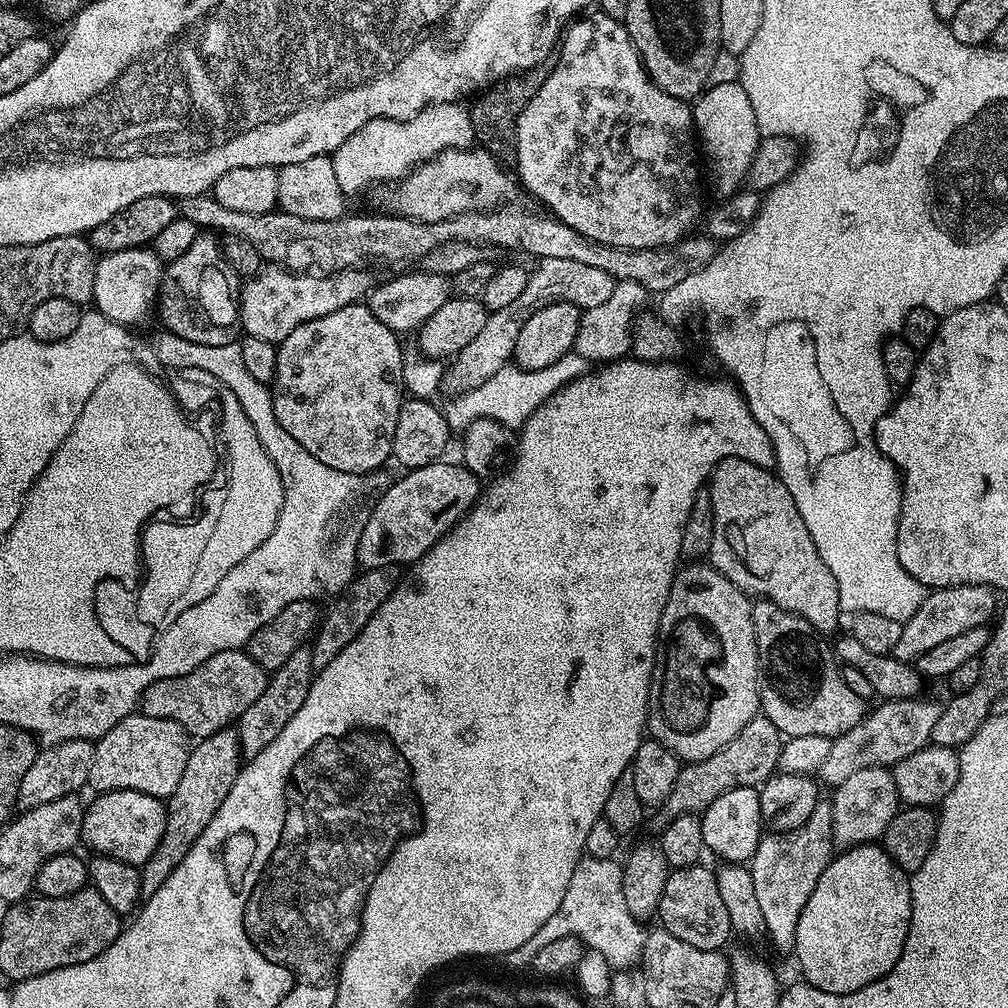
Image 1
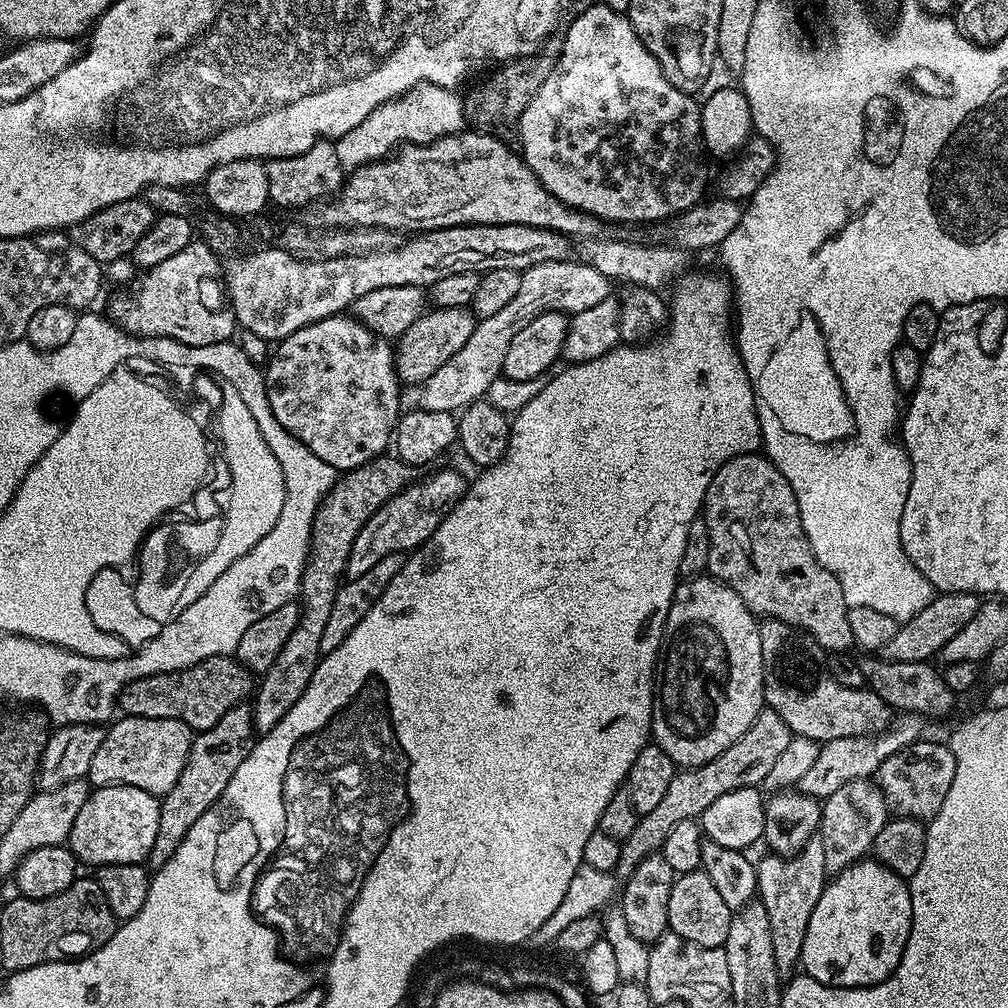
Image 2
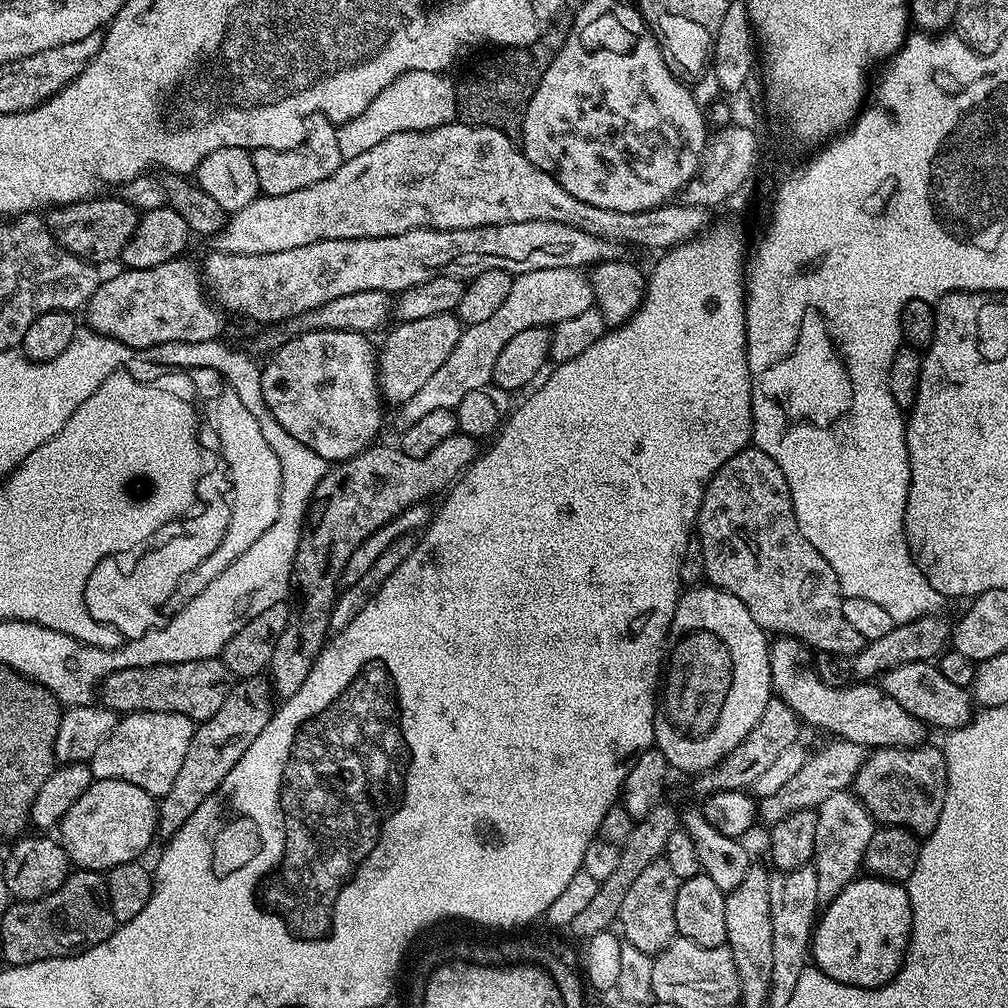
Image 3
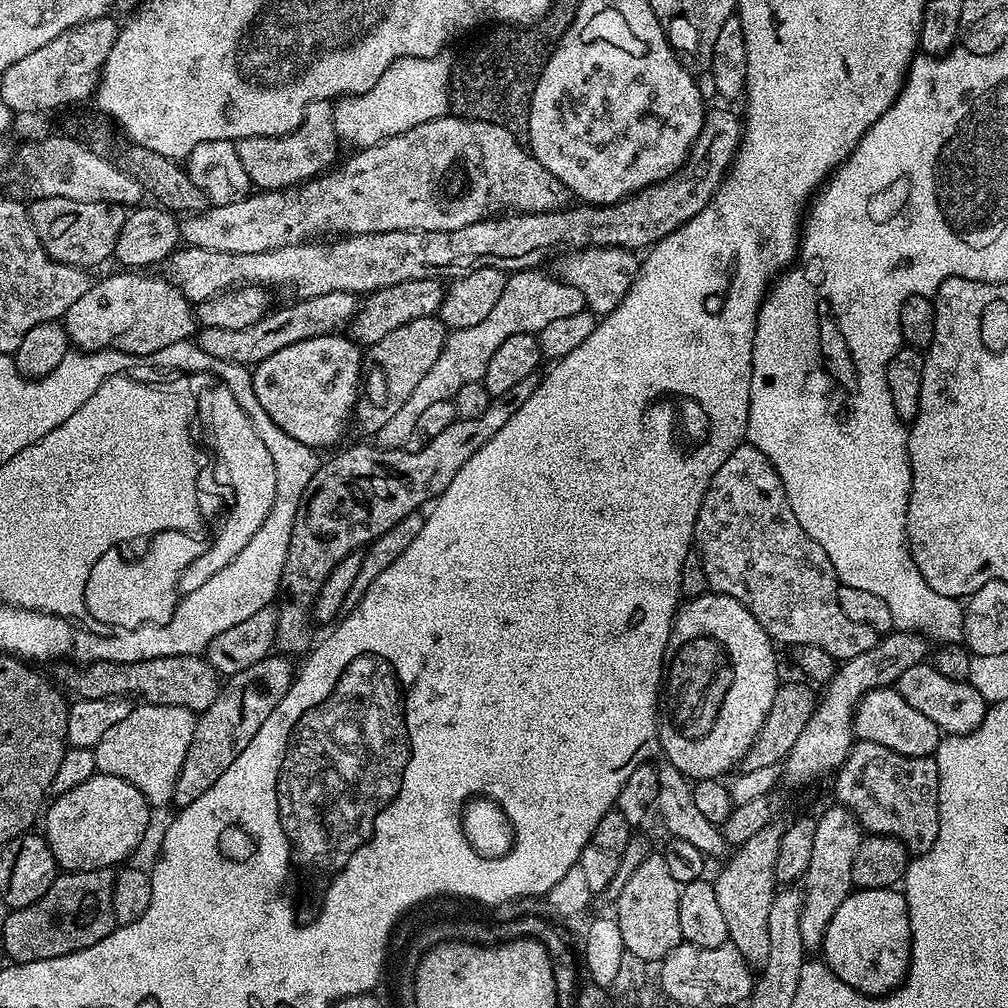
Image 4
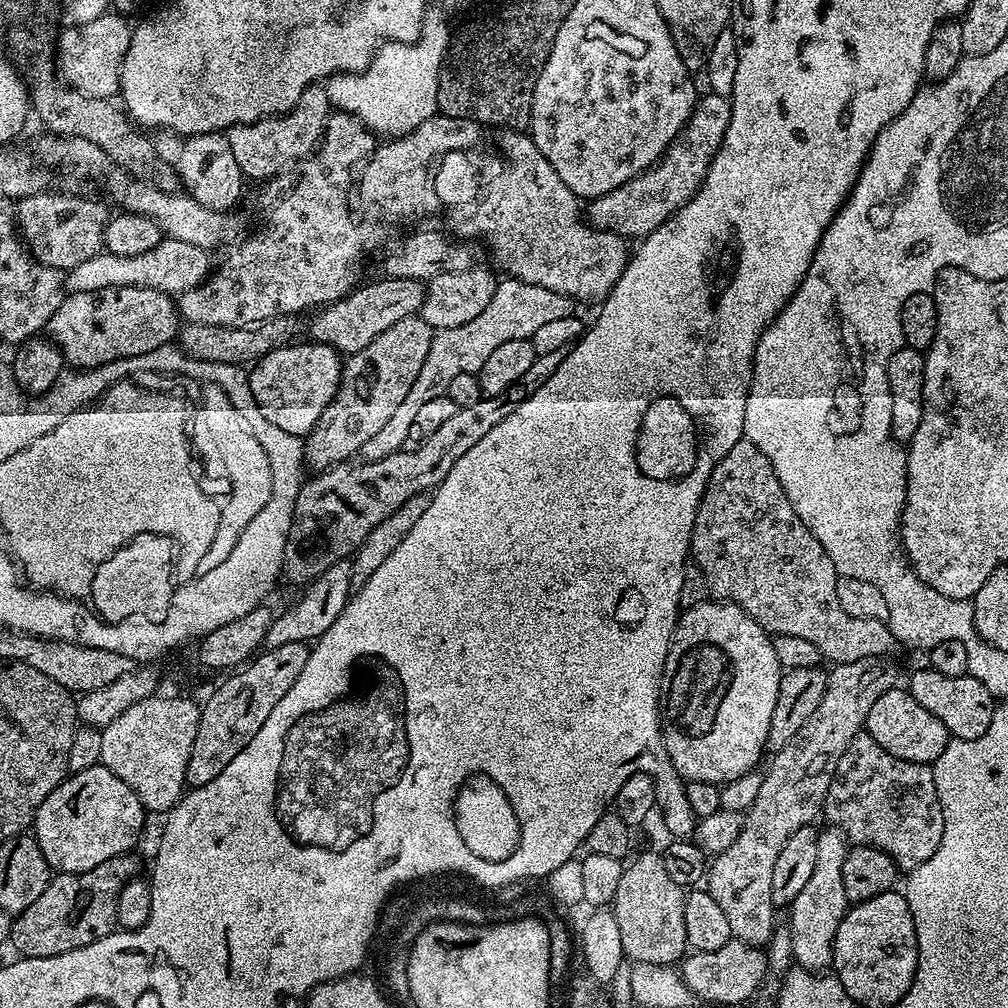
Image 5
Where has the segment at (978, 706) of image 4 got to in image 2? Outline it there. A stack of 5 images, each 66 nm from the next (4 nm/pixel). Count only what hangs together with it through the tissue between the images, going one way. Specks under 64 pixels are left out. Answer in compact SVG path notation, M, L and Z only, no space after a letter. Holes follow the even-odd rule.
M887 658L860 660L860 669L867 687L874 694L878 694L878 698L882 698L882 702L886 702L889 709L897 713L916 712L922 718L944 716L958 700L957 693L952 692L950 686L946 686L941 669L931 668L932 666L931 663L923 660L918 662L898 662Z

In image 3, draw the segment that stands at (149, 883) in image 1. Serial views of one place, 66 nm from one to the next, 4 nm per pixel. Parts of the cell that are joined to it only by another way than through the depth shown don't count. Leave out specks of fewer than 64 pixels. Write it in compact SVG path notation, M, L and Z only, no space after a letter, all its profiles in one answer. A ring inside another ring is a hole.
M263 675L240 678L233 683L230 694L226 694L226 702L209 720L201 720L195 725L190 742L190 750L186 750L186 758L178 774L174 778L174 786L165 796L159 797L156 814L156 827L161 837L172 836L183 826L186 818L210 798L222 786L226 774L234 770L238 758L250 750L250 742L262 734L266 722L274 711L274 704L268 701L270 684Z

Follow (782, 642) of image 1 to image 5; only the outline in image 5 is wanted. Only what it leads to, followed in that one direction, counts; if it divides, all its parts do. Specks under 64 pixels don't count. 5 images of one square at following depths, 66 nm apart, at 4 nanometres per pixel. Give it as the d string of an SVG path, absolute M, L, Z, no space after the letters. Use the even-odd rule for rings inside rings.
M900 686L886 690L882 698L878 698L874 706L870 706L864 728L870 738L874 738L878 746L882 746L882 750L911 764L935 764L942 750L946 750L950 739L946 726L942 726L942 722L938 722L938 718L934 718L934 714L930 714L930 710L922 706L922 702L914 699L911 692Z

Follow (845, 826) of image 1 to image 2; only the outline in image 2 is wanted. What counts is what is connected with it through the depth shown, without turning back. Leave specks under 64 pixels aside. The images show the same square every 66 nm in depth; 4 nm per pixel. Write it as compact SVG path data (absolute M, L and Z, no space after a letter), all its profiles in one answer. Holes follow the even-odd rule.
M871 779L847 782L846 786L830 794L820 809L818 829L822 854L826 854L827 871L835 874L855 864L857 860L865 859L871 853L874 838L878 838L878 830L882 830L889 818L888 803Z

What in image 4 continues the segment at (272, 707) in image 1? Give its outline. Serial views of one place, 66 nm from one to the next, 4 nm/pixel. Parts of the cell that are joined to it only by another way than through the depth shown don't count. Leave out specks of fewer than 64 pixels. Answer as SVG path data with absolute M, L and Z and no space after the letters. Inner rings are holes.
M538 374L527 375L514 386L506 395L493 399L488 405L486 414L482 414L480 419L466 418L456 419L442 434L438 434L434 439L427 441L417 452L411 450L385 451L379 447L368 444L356 444L353 448L348 448L345 452L340 452L337 456L325 459L321 463L320 469L310 478L306 486L304 496L300 500L300 508L296 512L296 520L292 523L292 533L290 534L290 546L286 554L286 562L282 566L282 578L280 579L280 592L282 595L278 600L280 617L278 618L278 630L276 631L276 648L283 655L289 658L303 657L305 653L313 647L312 628L312 607L334 566L342 562L351 552L359 552L373 540L379 540L382 534L386 534L402 518L406 518L411 512L423 509L431 505L437 496L441 496L454 482L454 474L478 454L478 450L498 430L505 422L518 411L522 402L530 398L537 389L540 378Z

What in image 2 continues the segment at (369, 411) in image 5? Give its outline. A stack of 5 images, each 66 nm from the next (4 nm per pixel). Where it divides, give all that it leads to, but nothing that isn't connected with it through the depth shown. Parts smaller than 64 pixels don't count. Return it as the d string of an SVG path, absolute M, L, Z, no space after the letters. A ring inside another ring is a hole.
M468 308L425 310L414 322L414 326L410 326L410 330L406 330L406 334L402 334L400 339L395 341L394 355L397 378L405 385L422 385L469 341L477 321L477 317L473 316Z

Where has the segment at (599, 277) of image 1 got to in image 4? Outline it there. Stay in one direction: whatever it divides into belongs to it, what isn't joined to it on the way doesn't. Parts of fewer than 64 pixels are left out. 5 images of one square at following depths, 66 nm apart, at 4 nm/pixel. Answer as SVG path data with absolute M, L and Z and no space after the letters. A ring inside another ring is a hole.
M525 270L509 275L497 305L482 322L477 326L453 329L443 344L442 354L430 366L430 372L418 382L402 409L375 433L377 445L385 451L399 451L407 447L409 440L411 442L415 437L418 419L422 418L423 411L437 402L455 399L462 386L483 381L491 357L506 342L506 338L518 333L540 333L544 326L558 318L570 318L572 314L585 311L582 294L574 290L574 286L552 276L547 276L544 270Z

